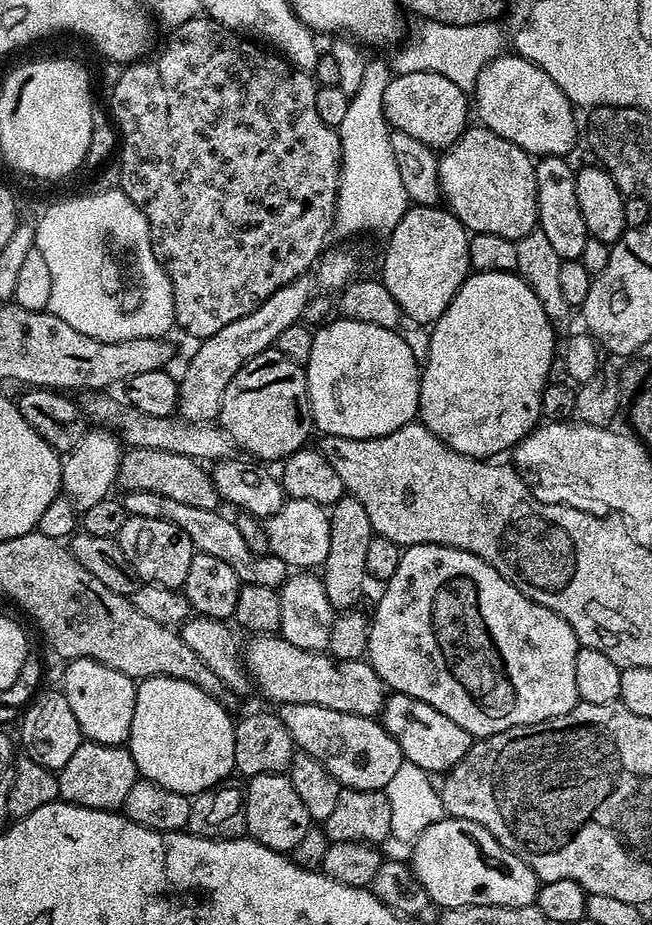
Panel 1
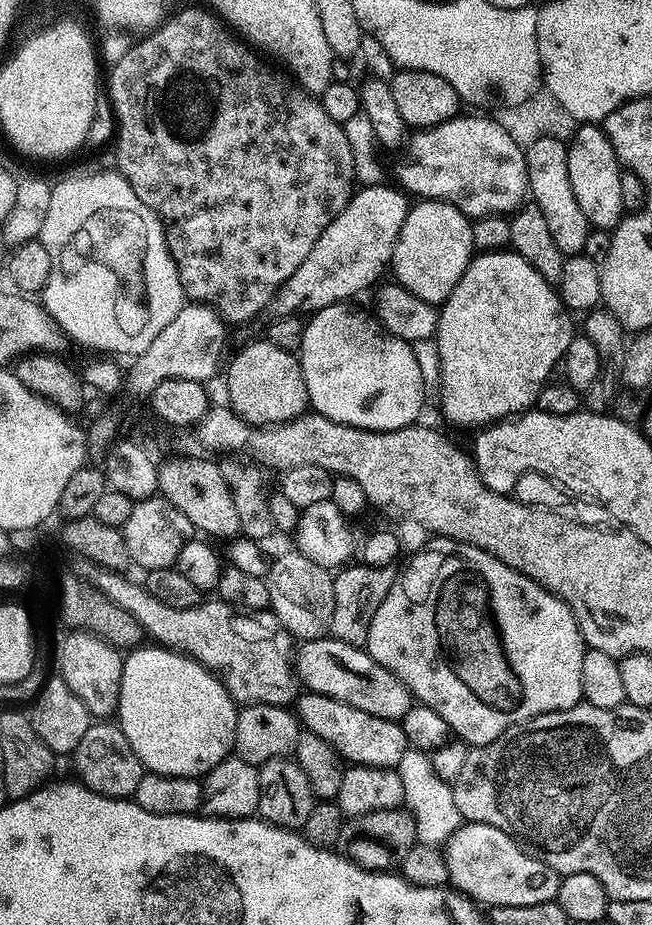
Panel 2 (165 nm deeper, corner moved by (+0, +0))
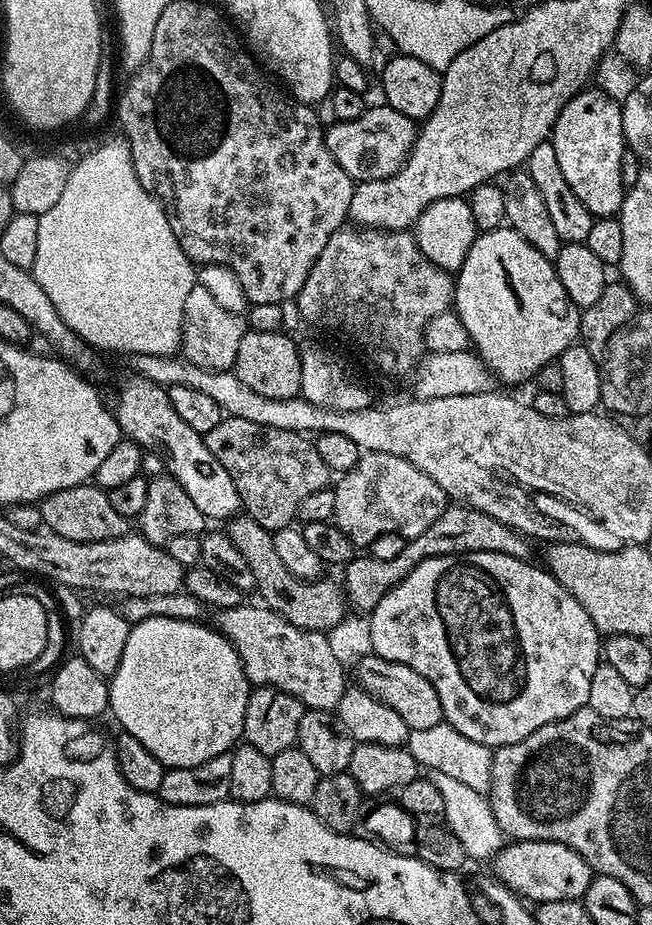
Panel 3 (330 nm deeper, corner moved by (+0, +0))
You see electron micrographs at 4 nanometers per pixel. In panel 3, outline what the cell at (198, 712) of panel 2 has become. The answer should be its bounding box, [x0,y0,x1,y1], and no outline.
[108,616,250,769]

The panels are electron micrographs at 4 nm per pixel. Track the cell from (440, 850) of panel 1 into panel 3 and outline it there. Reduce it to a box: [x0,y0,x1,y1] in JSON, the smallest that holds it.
[491,840,593,904]

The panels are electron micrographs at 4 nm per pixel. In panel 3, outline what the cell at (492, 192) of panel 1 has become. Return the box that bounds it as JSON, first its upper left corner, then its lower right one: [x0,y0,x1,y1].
[324,106,418,182]

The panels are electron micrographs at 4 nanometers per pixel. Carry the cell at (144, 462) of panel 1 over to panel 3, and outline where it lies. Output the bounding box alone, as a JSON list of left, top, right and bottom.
[226,514,346,632]

